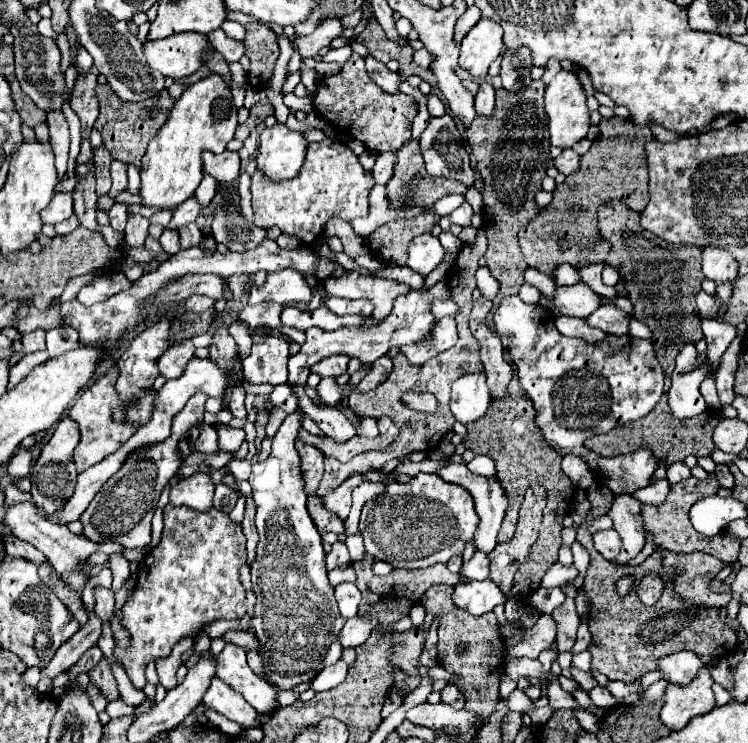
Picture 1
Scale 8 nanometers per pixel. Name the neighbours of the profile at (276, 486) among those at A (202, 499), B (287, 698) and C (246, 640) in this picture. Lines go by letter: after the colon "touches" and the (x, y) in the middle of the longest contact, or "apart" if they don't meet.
A: apart
B: touches (279, 685)
C: touches (256, 638)

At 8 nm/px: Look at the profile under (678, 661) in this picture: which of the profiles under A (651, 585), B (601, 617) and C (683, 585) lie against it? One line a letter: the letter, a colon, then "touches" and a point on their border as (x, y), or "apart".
A: apart
B: touches (680, 651)
C: apart

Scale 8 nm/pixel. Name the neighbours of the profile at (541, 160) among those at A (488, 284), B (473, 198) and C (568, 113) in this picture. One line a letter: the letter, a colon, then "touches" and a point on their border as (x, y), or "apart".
A: touches (495, 279)
B: touches (483, 201)
C: touches (546, 116)

